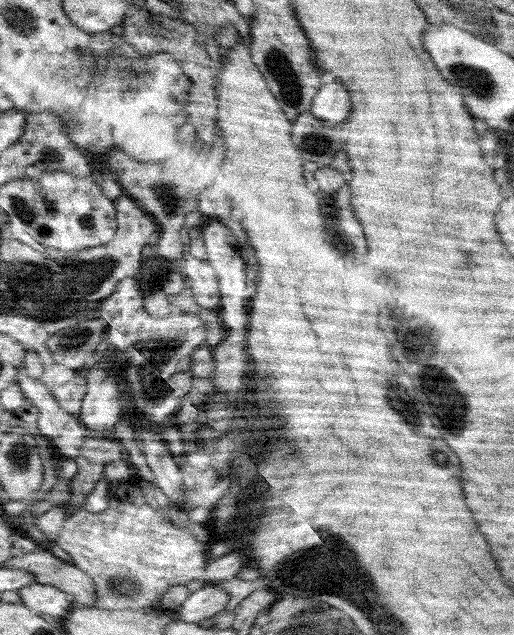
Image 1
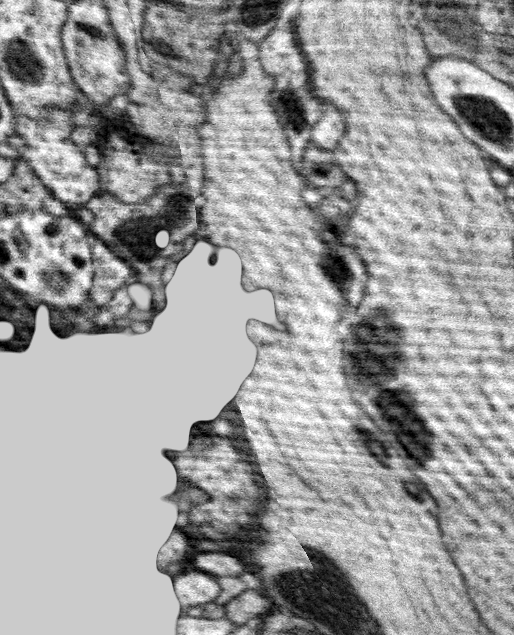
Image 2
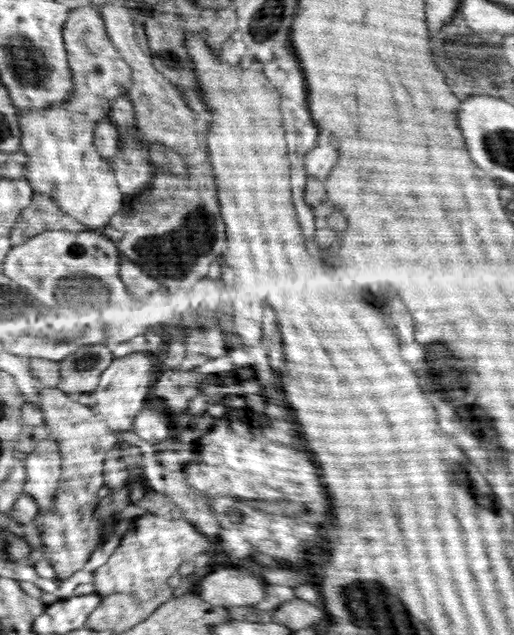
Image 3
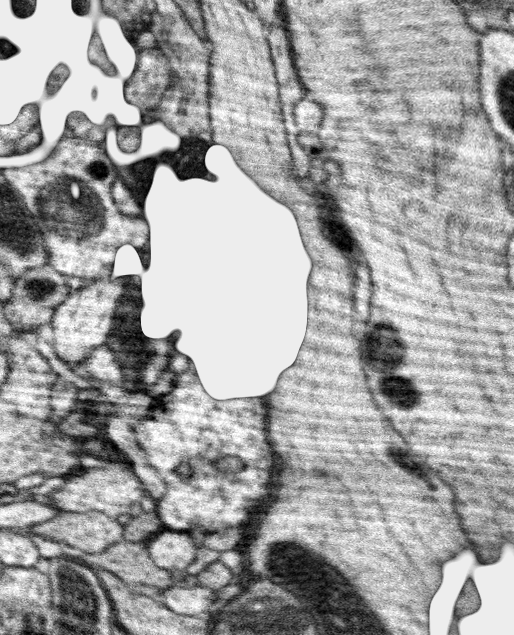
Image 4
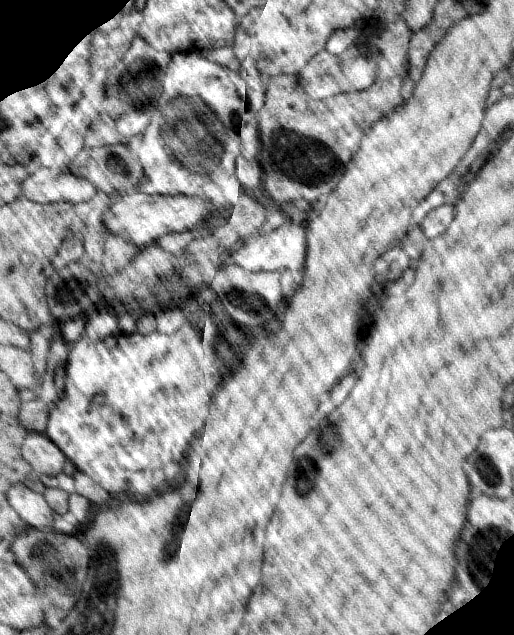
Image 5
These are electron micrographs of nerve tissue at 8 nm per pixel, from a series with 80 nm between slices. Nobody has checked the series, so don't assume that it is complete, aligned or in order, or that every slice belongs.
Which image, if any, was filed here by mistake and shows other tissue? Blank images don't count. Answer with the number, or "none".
none

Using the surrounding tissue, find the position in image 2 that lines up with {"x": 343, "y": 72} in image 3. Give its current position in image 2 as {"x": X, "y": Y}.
{"x": 336, "y": 49}

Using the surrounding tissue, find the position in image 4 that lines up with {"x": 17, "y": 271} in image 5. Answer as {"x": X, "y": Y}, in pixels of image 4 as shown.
{"x": 39, "y": 437}

